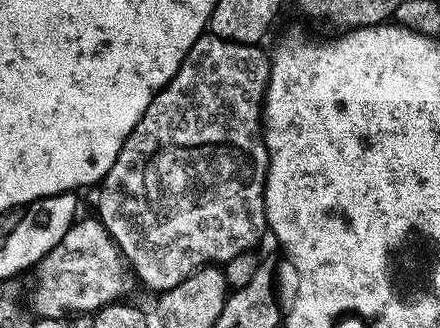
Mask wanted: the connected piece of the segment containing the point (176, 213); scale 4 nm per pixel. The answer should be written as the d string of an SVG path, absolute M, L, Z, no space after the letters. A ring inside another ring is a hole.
M204 35L188 51L184 63L180 63L180 71L166 84L162 90L148 103L140 123L128 135L124 147L120 147L120 155L116 163L112 163L112 171L102 182L98 193L98 210L96 216L104 223L104 227L112 235L114 242L118 244L118 250L126 258L129 268L150 289L165 291L176 287L188 275L192 275L203 265L209 263L225 263L236 259L236 255L251 252L254 244L262 237L262 232L267 232L266 224L266 172L270 166L268 151L266 150L266 138L264 136L264 102L266 100L266 88L270 82L271 58L266 57L261 44L245 45L235 41L225 41L213 35Z

